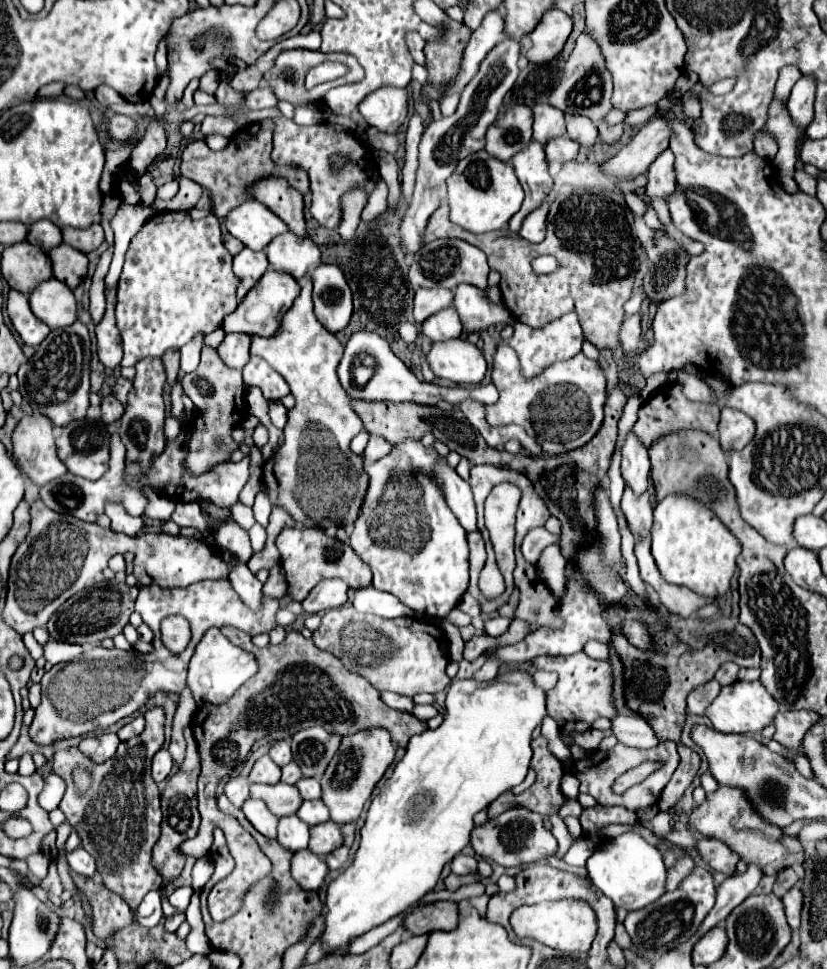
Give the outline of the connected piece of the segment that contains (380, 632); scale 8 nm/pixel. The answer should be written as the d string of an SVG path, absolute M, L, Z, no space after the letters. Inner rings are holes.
M343 605L323 613L323 623L313 633L313 643L319 649L337 655L347 669L363 675L377 691L415 697L419 693L439 693L451 683L445 675L449 639L445 637L445 631L433 623L421 623L407 617L381 619L361 615L353 605Z

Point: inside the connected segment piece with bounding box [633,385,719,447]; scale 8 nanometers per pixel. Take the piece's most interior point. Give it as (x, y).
(668, 409)

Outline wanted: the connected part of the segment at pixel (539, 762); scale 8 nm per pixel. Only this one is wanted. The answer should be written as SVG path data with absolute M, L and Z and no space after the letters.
M543 735L535 737L535 739L531 741L531 747L533 747L531 767L533 767L535 773L537 773L535 783L533 783L525 793L521 793L521 795L511 795L511 793L507 793L507 795L497 797L497 799L489 805L489 817L499 817L503 811L507 811L507 809L511 809L511 807L517 807L517 805L519 805L519 807L525 807L525 809L529 809L529 811L535 811L535 813L539 813L541 817L551 817L551 815L555 815L555 813L561 809L561 805L565 803L565 795L561 793L563 763L549 751L547 739L545 739Z

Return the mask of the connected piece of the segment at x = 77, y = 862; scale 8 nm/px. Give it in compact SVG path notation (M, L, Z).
M77 847L75 851L67 853L67 863L69 863L69 867L71 867L75 873L85 875L85 877L93 877L93 875L95 875L95 869L97 869L93 857L91 857L83 847Z

